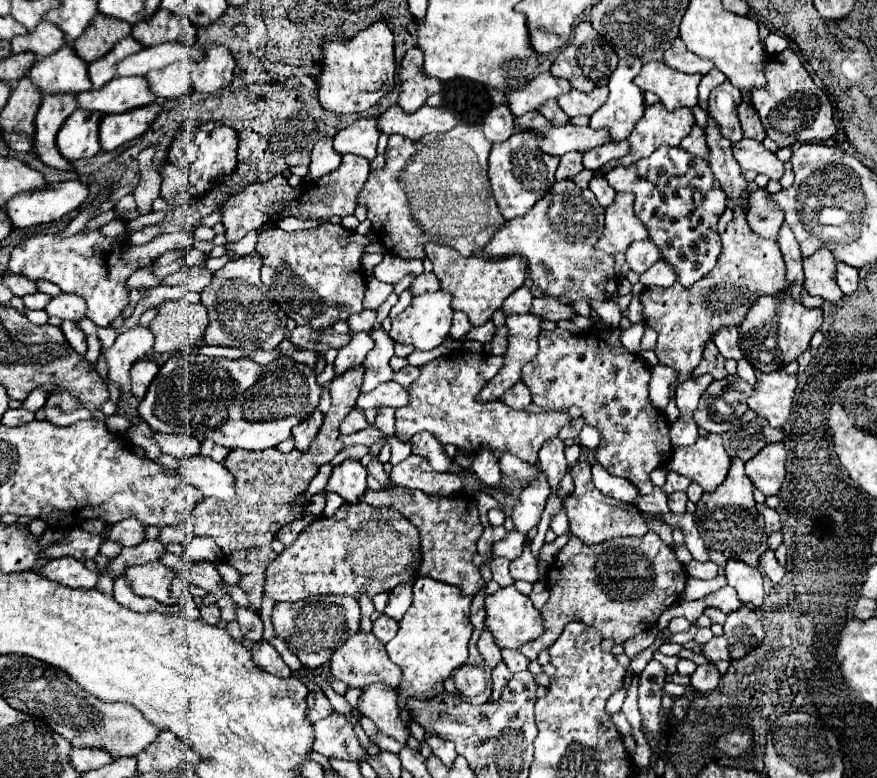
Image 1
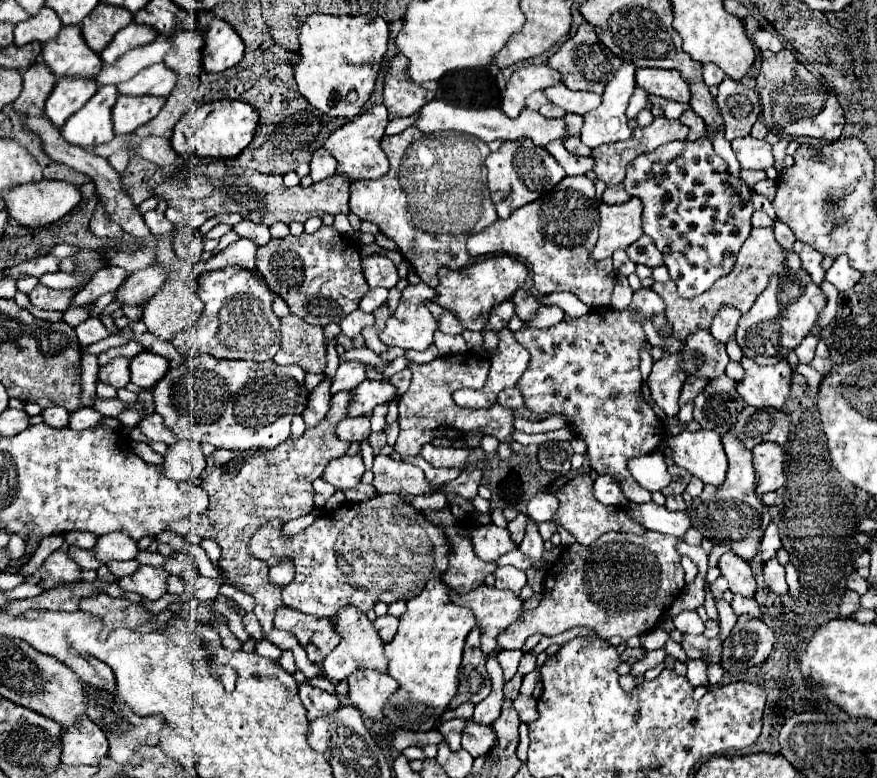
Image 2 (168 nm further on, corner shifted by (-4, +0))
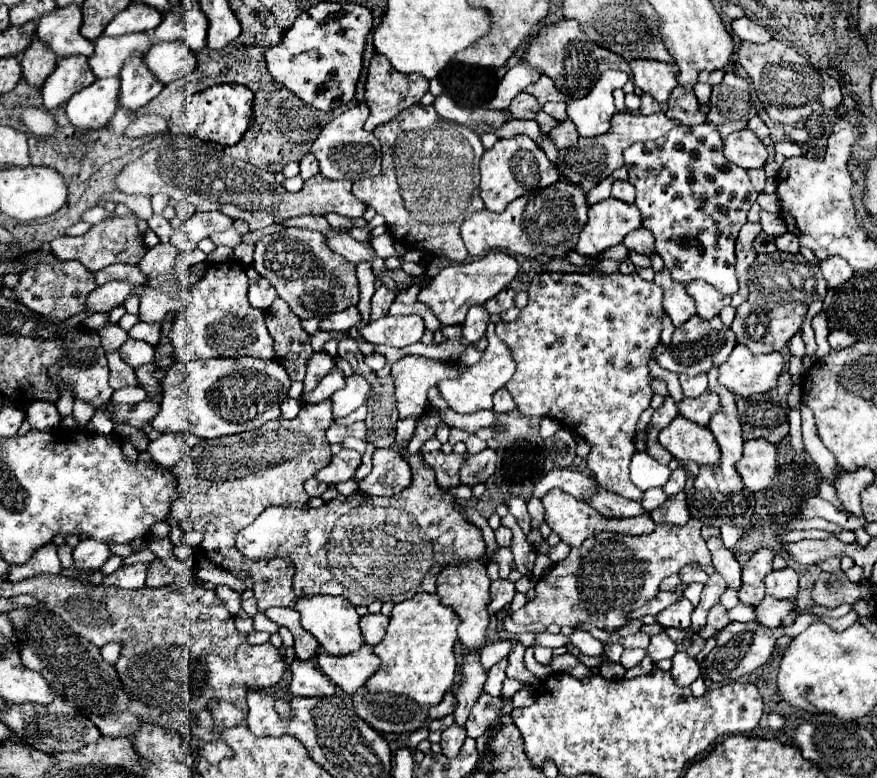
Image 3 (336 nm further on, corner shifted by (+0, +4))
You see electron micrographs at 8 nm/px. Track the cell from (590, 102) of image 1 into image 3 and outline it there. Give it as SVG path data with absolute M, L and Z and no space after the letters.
M540 76L538 82L530 84L528 88L524 88L524 92L532 94L540 106L544 106L546 102L570 102L568 96L564 96L562 92L556 92L552 80L548 80L548 76Z

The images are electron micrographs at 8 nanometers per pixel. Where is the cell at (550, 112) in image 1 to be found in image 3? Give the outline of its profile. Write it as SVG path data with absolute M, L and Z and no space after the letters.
M520 92L512 102L510 106L506 108L510 112L512 118L534 118L536 112L540 112L540 106L536 104L536 100L532 100L532 96L528 96L526 92Z

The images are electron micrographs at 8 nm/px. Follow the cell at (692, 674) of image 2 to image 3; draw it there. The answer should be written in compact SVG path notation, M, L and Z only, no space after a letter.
M676 652L672 658L672 678L678 686L690 686L700 676L700 666L694 658L684 656L684 652Z

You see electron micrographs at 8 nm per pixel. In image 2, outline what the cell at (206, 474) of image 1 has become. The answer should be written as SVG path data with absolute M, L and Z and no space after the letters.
M178 440L168 448L162 468L164 474L174 482L192 482L202 486L202 472L206 468L202 446L192 440Z

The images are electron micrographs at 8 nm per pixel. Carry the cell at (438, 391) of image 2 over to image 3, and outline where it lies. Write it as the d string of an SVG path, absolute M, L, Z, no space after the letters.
M404 356L392 366L394 396L400 420L408 416L420 418L428 408L426 390L438 386L442 378L460 376L456 366L448 366L440 360L430 360L424 356Z

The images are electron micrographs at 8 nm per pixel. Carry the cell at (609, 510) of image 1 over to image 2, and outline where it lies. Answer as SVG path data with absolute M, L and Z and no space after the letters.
M586 474L568 480L568 484L562 486L560 492L556 492L556 496L560 500L560 508L554 516L554 522L562 524L584 546L592 544L596 538L600 538L606 532L632 532L632 534L644 534L646 532L646 528L642 524L636 524L622 506L600 504L592 494L592 484L594 484L594 480Z

